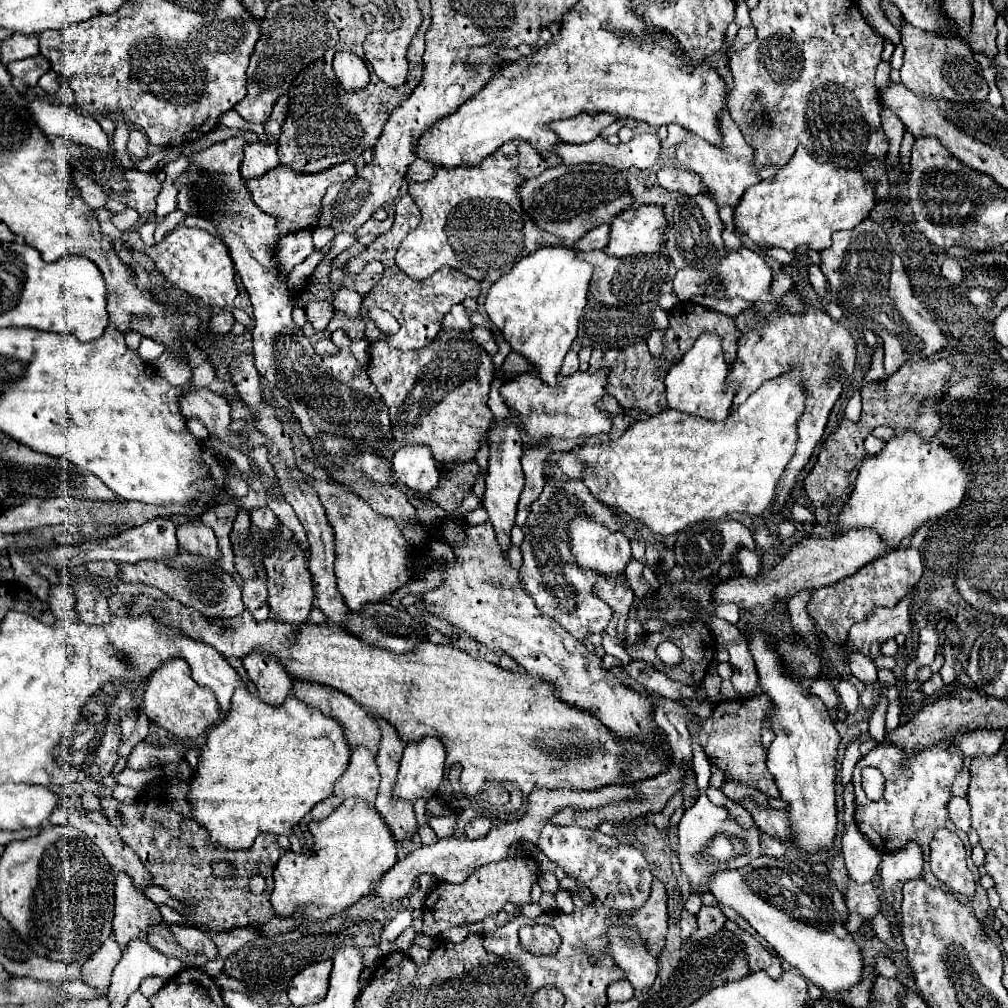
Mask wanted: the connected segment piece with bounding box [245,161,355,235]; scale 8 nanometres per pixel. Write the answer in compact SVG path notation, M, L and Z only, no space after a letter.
M353 161L339 163L335 167L329 167L327 171L321 171L321 173L297 173L291 167L279 165L257 179L247 179L245 185L247 185L255 205L259 209L263 209L263 213L275 215L279 219L279 229L283 231L283 235L287 235L287 233L307 231L307 229L315 227L319 223L319 213L321 213L319 207L321 207L327 187L331 187L335 183L343 183L345 179L349 179L353 175L355 175Z

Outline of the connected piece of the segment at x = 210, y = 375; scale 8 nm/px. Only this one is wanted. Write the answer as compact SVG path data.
M206 360L205 363L195 367L193 369L193 377L191 377L191 385L201 389L201 387L207 387L215 378L215 369L212 362Z

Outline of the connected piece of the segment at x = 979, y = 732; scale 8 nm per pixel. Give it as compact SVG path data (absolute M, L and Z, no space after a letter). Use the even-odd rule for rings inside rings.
M975 729L971 733L957 733L951 737L953 745L961 749L965 757L975 757L975 755L995 755L1003 743L1003 729L999 731L985 731L985 729Z

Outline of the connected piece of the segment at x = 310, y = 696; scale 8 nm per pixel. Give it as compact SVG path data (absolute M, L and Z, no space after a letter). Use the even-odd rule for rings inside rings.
M293 679L293 695L297 699L303 699L305 703L311 703L313 707L319 707L325 715L331 715L331 717L339 719L339 723L343 723L343 731L347 735L347 741L351 743L351 749L357 747L357 745L365 745L365 747L371 747L373 755L377 753L379 739L381 739L379 727L369 717L369 713L357 701L353 701L349 695L345 695L345 693L333 689L333 687L319 685L319 683L313 683L313 681L303 681L303 679Z

